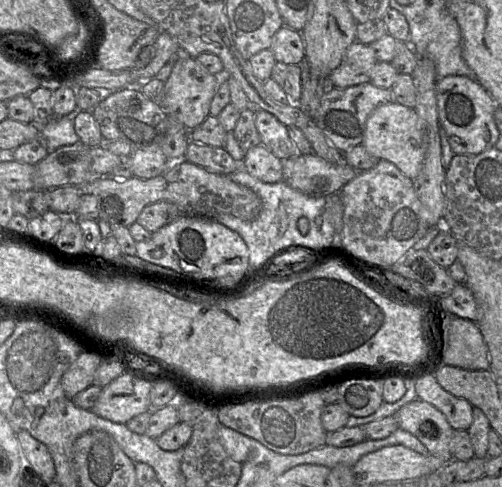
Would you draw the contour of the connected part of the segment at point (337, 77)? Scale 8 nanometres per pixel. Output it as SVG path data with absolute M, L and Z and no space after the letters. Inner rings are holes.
M355 40L347 48L340 65L330 73L329 84L332 87L347 88L370 82L371 71L377 62L369 45Z

